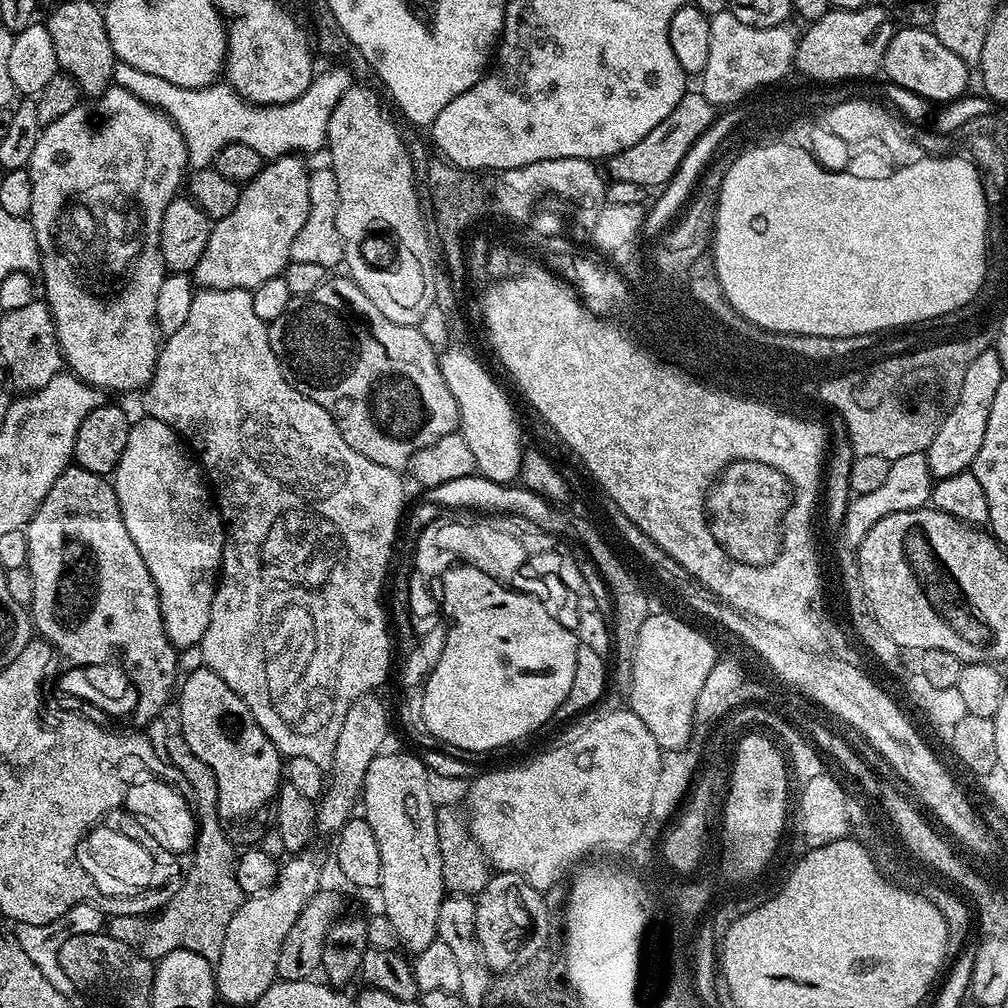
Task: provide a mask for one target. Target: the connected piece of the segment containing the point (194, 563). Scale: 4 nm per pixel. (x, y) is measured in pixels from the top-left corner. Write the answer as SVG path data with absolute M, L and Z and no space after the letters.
M143 419L133 423L130 438L126 438L126 450L122 450L122 458L110 483L122 510L122 522L126 522L126 530L154 580L166 634L173 646L181 650L199 644L206 634L206 626L210 626L210 606L216 593L226 529L210 485L180 435L166 426L166 422Z

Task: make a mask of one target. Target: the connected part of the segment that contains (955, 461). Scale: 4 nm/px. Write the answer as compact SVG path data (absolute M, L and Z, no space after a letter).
M994 350L978 354L978 358L974 358L974 362L966 366L966 378L962 378L962 390L958 394L958 402L954 402L946 412L946 420L939 435L936 435L934 441L928 446L926 455L933 481L954 478L954 474L962 474L971 469L974 458L978 458L982 437L986 435L986 422L990 422L990 406L994 406L994 394L998 394L998 386L1005 378L1006 370L998 362L998 354Z

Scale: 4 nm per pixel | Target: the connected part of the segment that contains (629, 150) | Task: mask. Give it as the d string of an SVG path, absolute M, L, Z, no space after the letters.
M685 91L682 102L678 102L678 106L674 106L674 110L670 110L670 114L666 114L666 118L662 118L662 122L658 122L646 138L642 138L642 142L634 142L634 146L626 146L626 150L618 150L618 154L608 157L606 176L609 181L634 182L649 190L664 188L690 148L706 134L718 117L717 105L711 104L703 91L692 91Z

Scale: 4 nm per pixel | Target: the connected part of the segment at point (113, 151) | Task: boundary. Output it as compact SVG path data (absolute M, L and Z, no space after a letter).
M110 86L101 96L91 101L92 108L78 106L70 110L70 114L62 114L58 122L43 125L38 146L34 146L34 154L28 163L28 173L33 187L32 202L28 216L36 235L36 244L40 248L40 274L44 280L43 299L52 312L56 337L60 343L60 355L73 376L79 376L94 388L112 392L136 392L147 389L152 381L152 372L156 369L156 353L158 351L158 325L156 323L156 307L158 306L158 290L162 290L162 282L166 275L164 259L160 253L162 218L166 214L166 206L181 191L189 171L188 147L176 125L164 115L160 109L142 102L130 90Z

